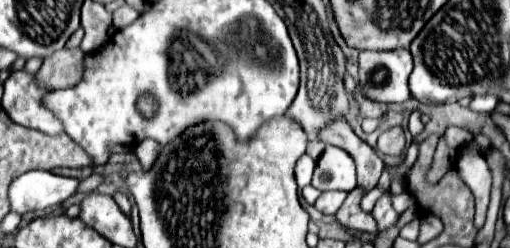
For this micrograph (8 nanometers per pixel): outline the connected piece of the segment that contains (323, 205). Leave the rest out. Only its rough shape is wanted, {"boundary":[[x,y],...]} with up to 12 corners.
{"boundary":[[327,191],[315,201],[325,215],[335,215],[343,205],[345,191]]}

